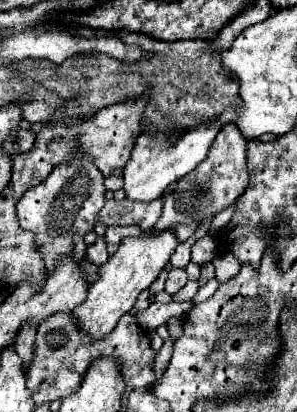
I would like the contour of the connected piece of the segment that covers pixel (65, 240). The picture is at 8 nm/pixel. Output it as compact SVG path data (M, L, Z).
M76 154L72 162L54 166L52 174L44 182L24 192L24 196L16 204L18 220L24 230L36 234L36 244L44 256L48 270L54 268L54 260L58 258L58 254L72 252L74 234L84 236L88 230L94 228L96 214L106 202L104 194L104 176L100 174L100 170L96 170L96 164L90 158L84 158L84 154Z

